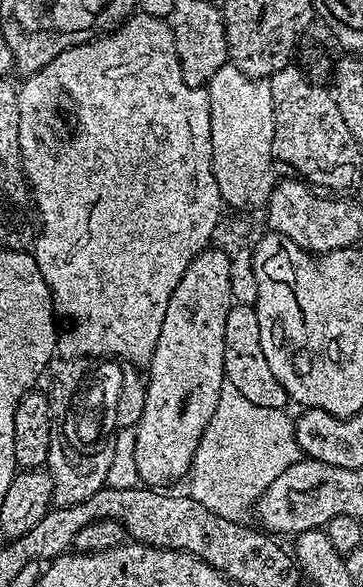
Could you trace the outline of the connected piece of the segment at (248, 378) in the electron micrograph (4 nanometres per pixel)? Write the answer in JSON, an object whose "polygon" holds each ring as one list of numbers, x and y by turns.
{"polygon":[[233,304,227,311,227,328,223,331,223,359,225,360,225,379,234,385,255,407,285,409,291,398,275,379,267,355,263,355,263,343,259,343,259,315,252,305]]}

